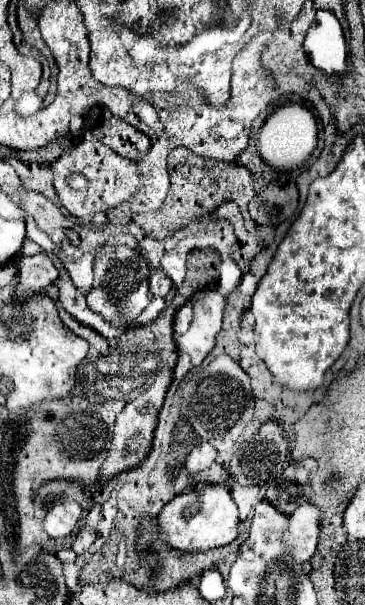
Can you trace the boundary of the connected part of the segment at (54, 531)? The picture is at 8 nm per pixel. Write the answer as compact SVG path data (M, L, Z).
M62 502L48 510L44 518L44 530L50 538L62 538L74 532L82 518L82 508L78 502Z

